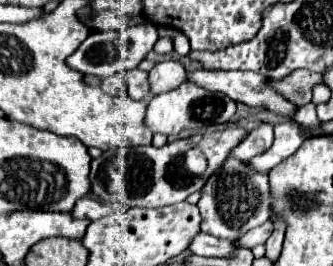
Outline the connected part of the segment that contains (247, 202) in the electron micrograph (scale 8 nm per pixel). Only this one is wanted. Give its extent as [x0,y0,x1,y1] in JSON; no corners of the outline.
[197,159,269,243]

